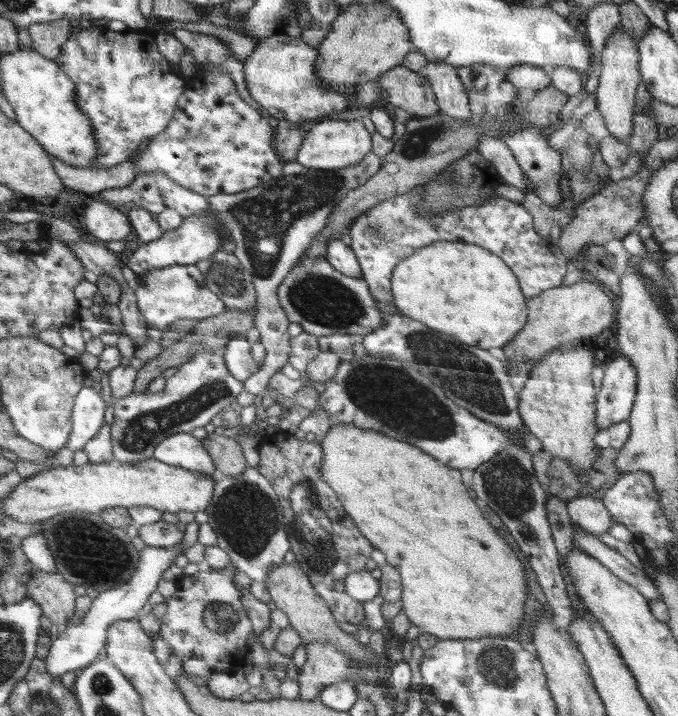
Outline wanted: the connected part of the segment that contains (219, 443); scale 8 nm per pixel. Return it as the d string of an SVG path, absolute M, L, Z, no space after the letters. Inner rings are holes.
M212 431L204 440L201 440L201 444L213 458L219 475L236 476L245 471L244 454L242 454L242 448L237 444L237 440Z

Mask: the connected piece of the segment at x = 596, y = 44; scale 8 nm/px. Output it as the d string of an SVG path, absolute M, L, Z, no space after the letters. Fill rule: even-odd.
M610 2L610 3L600 3L597 4L594 8L591 8L588 11L587 16L584 16L582 20L581 28L586 34L586 38L590 40L590 49L594 50L593 54L593 71L586 80L586 86L584 86L584 90L581 91L582 94L585 93L585 96L594 95L595 90L599 85L599 76L601 73L601 55L602 51L604 51L604 45L606 45L606 39L612 35L612 32L620 26L620 13L619 13L619 5L618 2Z

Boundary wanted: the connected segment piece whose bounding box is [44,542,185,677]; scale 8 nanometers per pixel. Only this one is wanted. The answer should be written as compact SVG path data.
M180 544L168 548L146 545L139 551L137 572L126 584L115 586L106 592L98 594L92 601L86 616L81 623L62 629L56 640L52 641L47 657L44 658L46 672L53 677L61 677L66 672L79 671L95 662L99 650L105 647L107 628L118 620L130 620L137 618L148 597L158 586L162 573L174 560L184 554L180 551Z

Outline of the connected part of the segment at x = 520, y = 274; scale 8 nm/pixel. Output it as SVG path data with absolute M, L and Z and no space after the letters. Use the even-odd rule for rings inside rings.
M418 185L412 191L384 199L350 224L348 233L352 242L349 246L359 262L361 278L368 282L372 296L380 305L393 302L392 276L397 264L420 248L441 241L476 244L489 249L517 275L521 291L527 298L562 285L566 274L564 258L550 252L550 246L544 244L534 230L533 216L520 203L492 195L479 205L427 215L424 211L417 211L424 188L425 185Z

